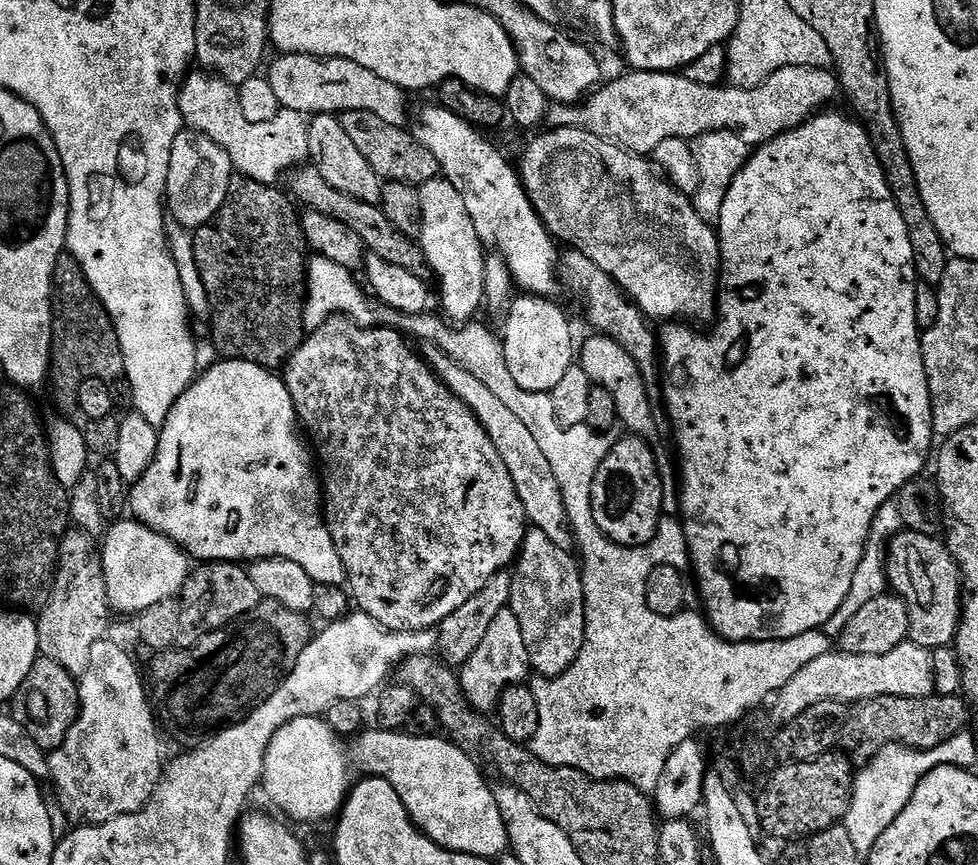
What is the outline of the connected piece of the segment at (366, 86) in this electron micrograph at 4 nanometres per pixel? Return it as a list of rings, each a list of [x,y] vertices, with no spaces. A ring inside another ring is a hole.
[[[297,55],[295,63],[291,67],[283,62],[277,62],[273,66],[270,83],[285,109],[303,114],[347,114],[365,110],[376,114],[379,108],[384,112],[396,112],[404,104],[403,94],[405,95],[405,93],[402,91],[401,85],[394,84],[390,80],[384,80],[377,72],[372,72],[361,66],[357,60],[319,58],[317,56],[307,56],[306,59],[302,60]]]

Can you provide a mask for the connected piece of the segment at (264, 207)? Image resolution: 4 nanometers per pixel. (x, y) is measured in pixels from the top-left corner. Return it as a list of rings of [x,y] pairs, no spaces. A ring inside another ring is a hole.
[[[248,182],[245,185],[241,192],[236,190],[229,195],[214,219],[199,225],[196,260],[200,263],[204,288],[216,307],[216,328],[225,346],[232,351],[229,353],[276,370],[283,360],[291,361],[306,339],[306,329],[300,324],[300,263],[306,259],[309,246],[304,238],[301,213],[296,213],[297,205],[287,191],[279,192],[279,187],[270,184]]]

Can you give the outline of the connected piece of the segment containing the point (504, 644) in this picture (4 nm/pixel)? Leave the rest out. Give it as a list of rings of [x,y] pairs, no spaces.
[[[511,607],[500,611],[498,618],[494,618],[494,626],[490,626],[486,638],[482,640],[482,646],[478,646],[478,650],[474,650],[474,654],[463,665],[462,687],[464,695],[473,705],[495,705],[505,690],[514,684],[527,681],[528,671],[534,668],[534,652],[530,647],[529,637],[528,640],[524,637],[524,624],[512,611]]]

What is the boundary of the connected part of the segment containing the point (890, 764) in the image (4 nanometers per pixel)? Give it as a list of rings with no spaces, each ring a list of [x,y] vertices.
[[[896,744],[886,745],[873,760],[863,765],[863,772],[854,780],[854,793],[850,805],[850,826],[862,834],[865,845],[872,846],[879,841],[880,836],[906,810],[915,790],[912,784],[919,786],[916,776],[928,768],[931,772],[939,768],[936,760],[924,760],[924,756],[896,756]]]

